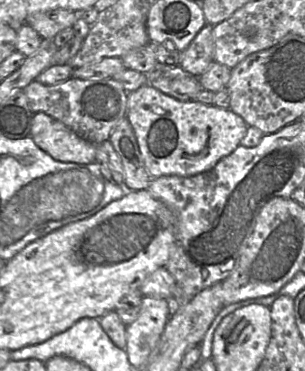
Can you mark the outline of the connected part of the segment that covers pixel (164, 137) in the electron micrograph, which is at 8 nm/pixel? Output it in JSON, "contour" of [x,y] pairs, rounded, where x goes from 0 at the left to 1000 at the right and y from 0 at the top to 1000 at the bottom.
{"contour":[[[485,224],[420,251],[410,315],[436,345],[475,453],[498,482],[561,472],[623,477],[692,458],[790,391],[813,345],[751,291],[633,270],[590,272]]]}

